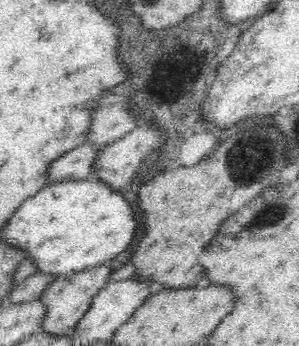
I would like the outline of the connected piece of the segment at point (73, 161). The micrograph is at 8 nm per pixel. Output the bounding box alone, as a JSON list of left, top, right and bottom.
[45,143,101,183]

